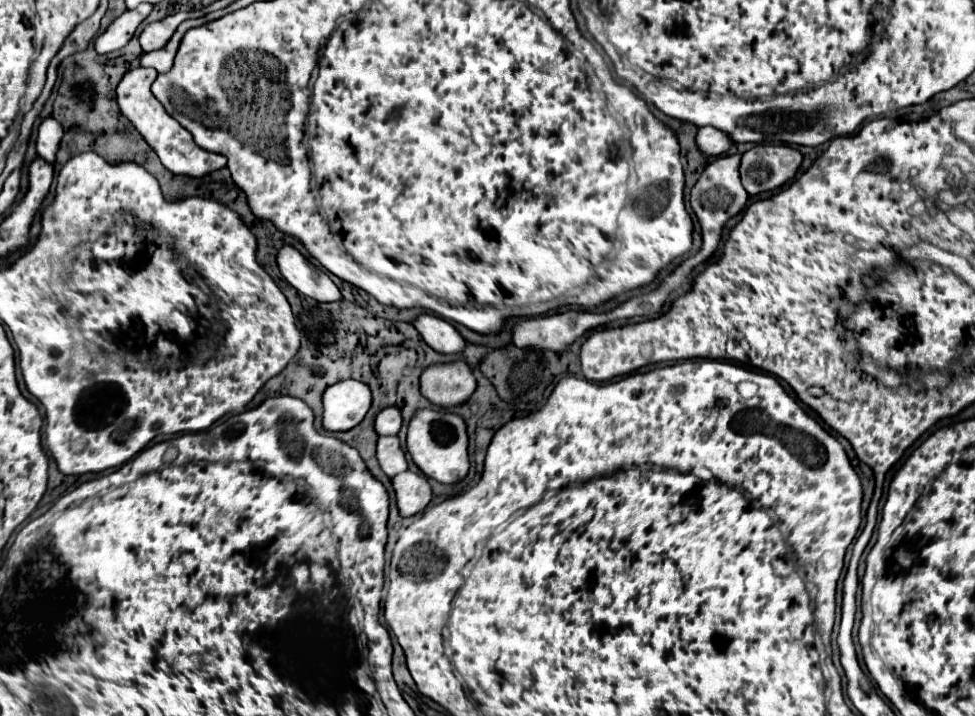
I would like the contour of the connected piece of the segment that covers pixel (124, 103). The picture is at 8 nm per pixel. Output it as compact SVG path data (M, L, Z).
M137 67L131 69L123 75L121 83L117 85L117 103L121 107L121 113L133 123L133 127L143 135L143 139L155 149L155 153L159 155L161 163L177 175L189 175L189 177L203 177L211 171L223 169L227 159L219 153L211 153L201 149L191 133L187 129L183 129L167 111L165 107L155 99L155 95L151 93L151 83L155 81L157 71L155 69L145 69L145 67Z

